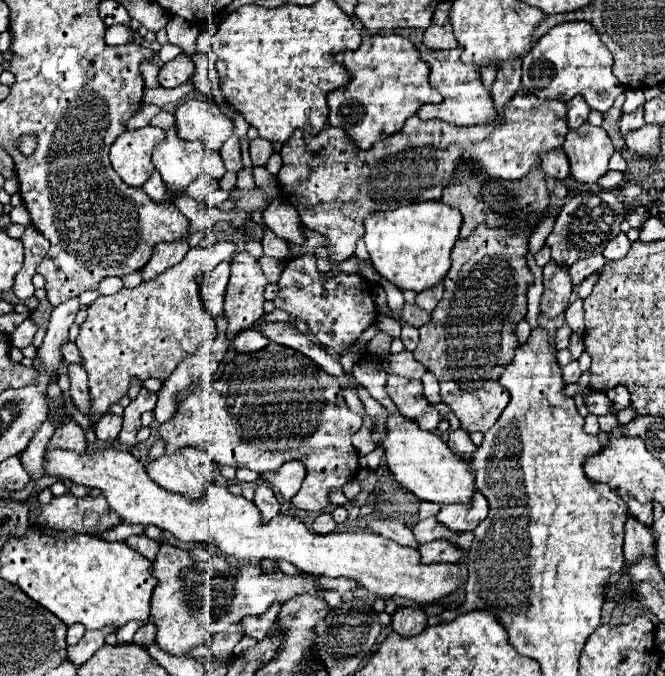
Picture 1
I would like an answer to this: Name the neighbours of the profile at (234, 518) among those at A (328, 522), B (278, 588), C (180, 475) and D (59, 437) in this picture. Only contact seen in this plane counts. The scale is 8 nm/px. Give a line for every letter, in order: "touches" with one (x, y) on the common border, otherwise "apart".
A: touches (326, 533)
B: touches (334, 577)
C: touches (174, 491)
D: touches (67, 449)

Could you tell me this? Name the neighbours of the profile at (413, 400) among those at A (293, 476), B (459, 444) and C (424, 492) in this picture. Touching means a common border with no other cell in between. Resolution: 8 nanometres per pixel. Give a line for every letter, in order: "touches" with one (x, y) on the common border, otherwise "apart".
A: apart
B: apart
C: touches (406, 415)

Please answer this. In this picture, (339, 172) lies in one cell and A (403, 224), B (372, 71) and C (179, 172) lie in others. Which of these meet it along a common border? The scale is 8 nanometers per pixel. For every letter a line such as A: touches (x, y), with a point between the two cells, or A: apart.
A: touches (394, 209)
B: touches (374, 143)
C: apart

